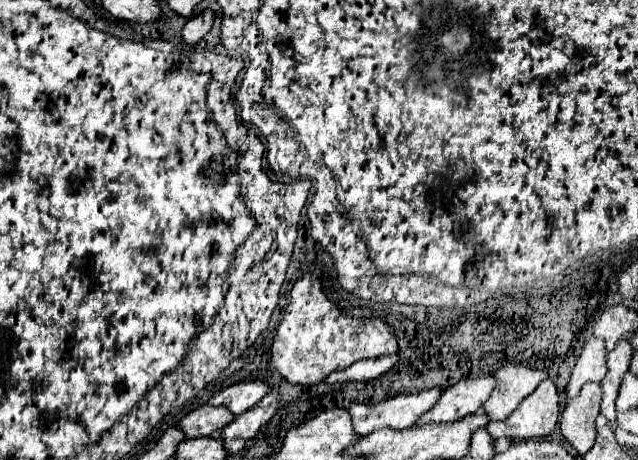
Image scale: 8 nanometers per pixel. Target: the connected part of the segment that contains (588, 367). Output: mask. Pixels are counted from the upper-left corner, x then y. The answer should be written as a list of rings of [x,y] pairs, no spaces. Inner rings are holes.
[[[591,337],[585,343],[581,355],[577,357],[577,361],[573,365],[571,379],[569,379],[567,387],[565,387],[567,401],[573,399],[579,393],[581,385],[585,385],[589,381],[601,381],[605,377],[605,373],[607,373],[605,361],[607,361],[607,349],[605,349],[603,341]]]

